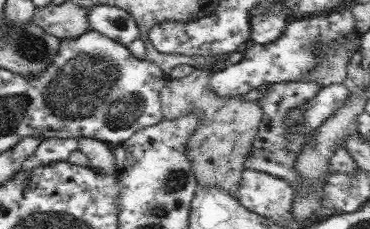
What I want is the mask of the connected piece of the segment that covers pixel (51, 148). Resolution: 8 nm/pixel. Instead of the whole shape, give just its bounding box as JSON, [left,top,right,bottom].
[22,137,79,171]

